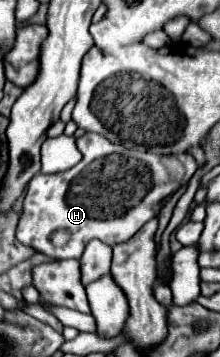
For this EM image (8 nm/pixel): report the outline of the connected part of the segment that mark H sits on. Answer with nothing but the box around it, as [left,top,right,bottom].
[16,133,198,259]

